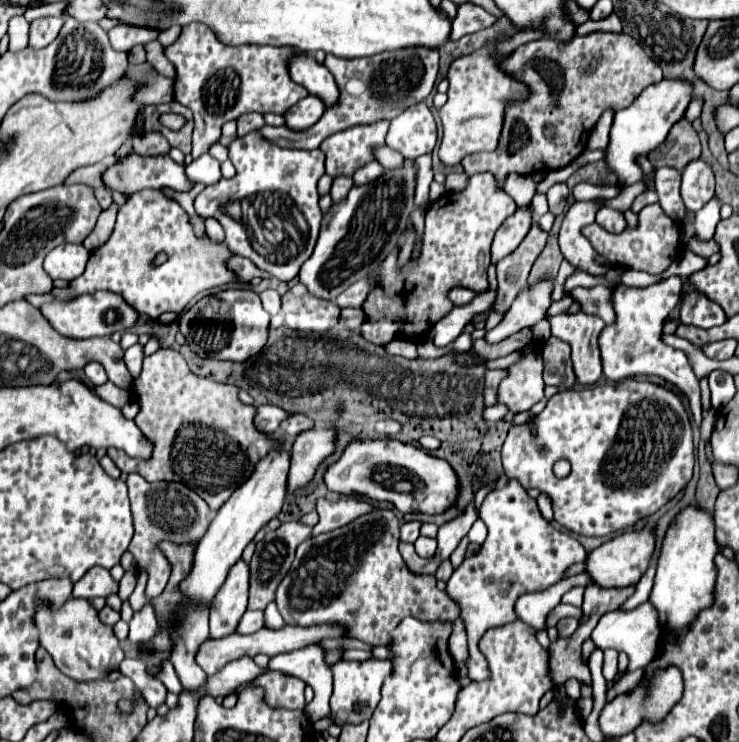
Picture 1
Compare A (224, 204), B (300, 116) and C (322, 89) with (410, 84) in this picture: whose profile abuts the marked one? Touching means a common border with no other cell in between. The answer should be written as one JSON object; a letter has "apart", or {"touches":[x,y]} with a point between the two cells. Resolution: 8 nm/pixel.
{"A":{"touches":[284,147]},"B":{"touches":[308,127]},"C":{"touches":[337,85]}}

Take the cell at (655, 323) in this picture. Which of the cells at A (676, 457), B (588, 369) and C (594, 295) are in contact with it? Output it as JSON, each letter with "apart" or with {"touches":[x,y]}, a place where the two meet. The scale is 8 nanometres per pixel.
{"A":{"touches":[620,381]},"B":{"touches":[600,352]},"C":{"touches":[613,307]}}

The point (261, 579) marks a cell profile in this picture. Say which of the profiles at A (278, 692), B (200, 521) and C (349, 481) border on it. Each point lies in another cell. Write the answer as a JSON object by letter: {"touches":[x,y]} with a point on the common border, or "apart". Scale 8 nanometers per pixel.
{"A":"apart","B":"apart","C":"apart"}

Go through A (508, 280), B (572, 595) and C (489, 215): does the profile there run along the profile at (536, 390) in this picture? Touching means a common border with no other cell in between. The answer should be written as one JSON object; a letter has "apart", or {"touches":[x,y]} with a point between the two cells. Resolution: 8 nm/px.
{"A":"apart","B":"apart","C":"apart"}

